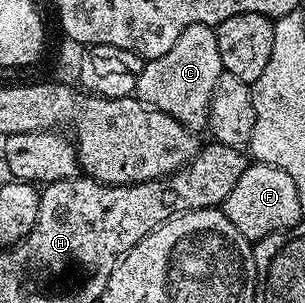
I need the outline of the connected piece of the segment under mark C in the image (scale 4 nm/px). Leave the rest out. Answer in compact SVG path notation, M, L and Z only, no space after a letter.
M209 24L190 25L170 45L162 57L149 59L138 77L135 98L152 108L153 111L166 113L189 131L199 132L199 127L207 128L214 111L216 88L220 76L225 74L222 57L218 53L218 37Z

